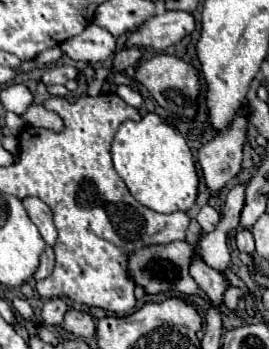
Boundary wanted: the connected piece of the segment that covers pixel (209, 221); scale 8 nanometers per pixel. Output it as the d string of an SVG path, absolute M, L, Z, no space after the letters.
M206 204L206 206L202 206L202 208L200 208L200 212L198 212L196 220L198 220L198 224L202 226L202 230L204 230L204 232L212 232L212 230L216 228L216 224L220 222L220 214L218 214L218 210L216 210L214 206Z

